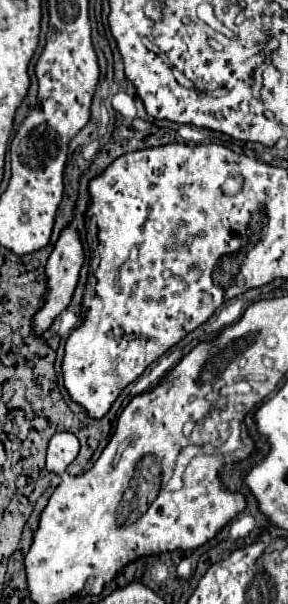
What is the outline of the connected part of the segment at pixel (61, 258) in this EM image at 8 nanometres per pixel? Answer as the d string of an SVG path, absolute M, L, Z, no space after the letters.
M72 228L62 230L62 234L60 234L50 258L48 258L48 264L46 264L46 278L48 278L46 302L32 318L32 330L34 330L36 336L42 336L52 326L54 318L60 312L64 312L66 306L70 304L70 300L74 296L74 290L76 290L76 284L78 284L78 274L80 274L82 264L84 264L84 248L82 248L82 242L78 238L78 232L72 230Z

